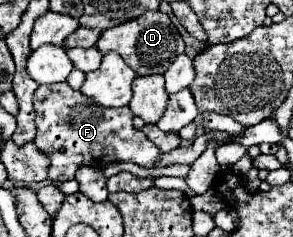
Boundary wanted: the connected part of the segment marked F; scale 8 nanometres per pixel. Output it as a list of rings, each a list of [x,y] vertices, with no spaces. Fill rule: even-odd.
[[[68,83],[56,85],[40,85],[34,93],[34,111],[36,111],[36,137],[34,145],[38,151],[48,155],[48,179],[54,183],[62,183],[74,179],[78,167],[88,165],[96,169],[104,169],[116,161],[132,161],[140,167],[152,169],[160,159],[160,151],[150,143],[142,131],[134,129],[130,107],[108,109],[80,91],[74,91]]]

